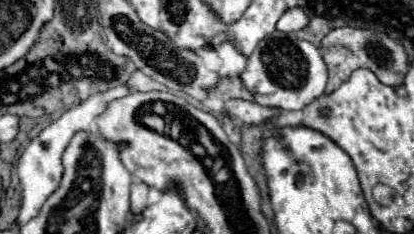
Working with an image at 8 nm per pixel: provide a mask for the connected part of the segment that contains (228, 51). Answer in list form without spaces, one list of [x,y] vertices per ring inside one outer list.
[[[221,44],[217,50],[217,56],[221,60],[221,68],[219,68],[219,76],[221,78],[237,78],[239,74],[243,74],[243,70],[247,68],[247,58],[241,56],[231,44]]]

